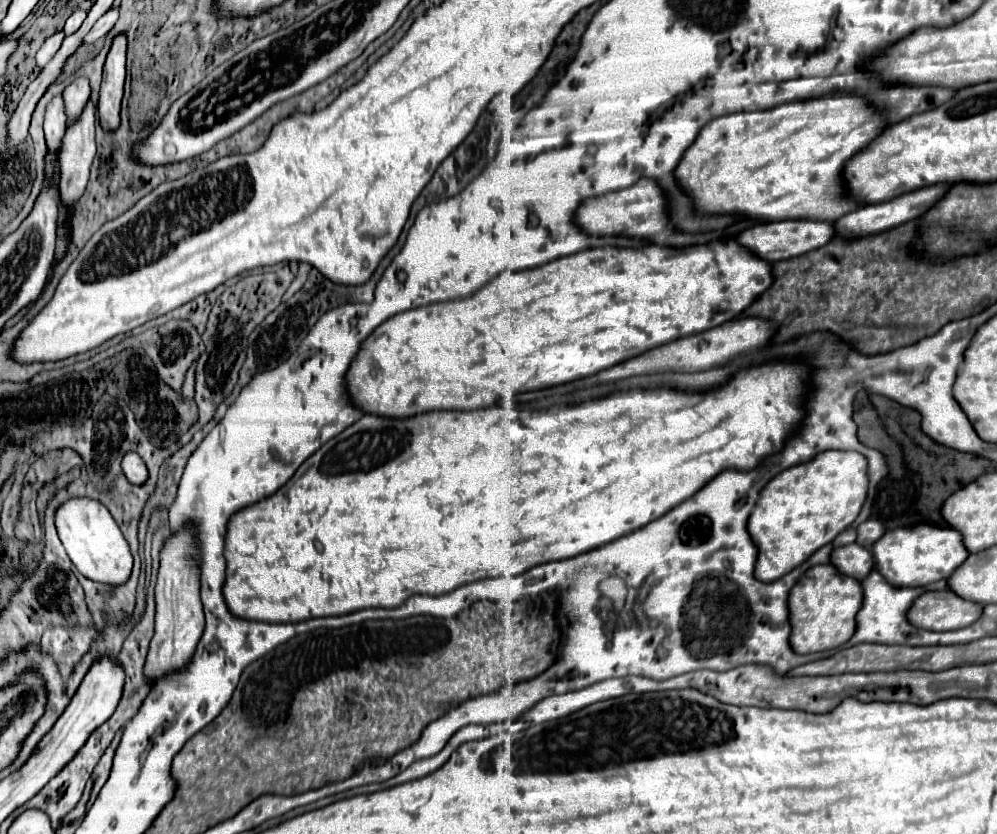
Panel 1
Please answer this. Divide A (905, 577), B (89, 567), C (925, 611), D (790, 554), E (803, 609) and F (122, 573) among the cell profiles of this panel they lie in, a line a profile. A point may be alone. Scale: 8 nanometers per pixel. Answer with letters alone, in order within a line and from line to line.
A
B F
C
D
E

